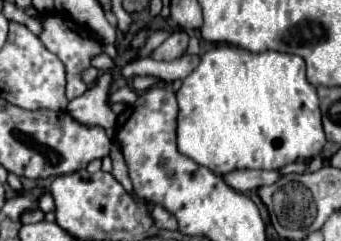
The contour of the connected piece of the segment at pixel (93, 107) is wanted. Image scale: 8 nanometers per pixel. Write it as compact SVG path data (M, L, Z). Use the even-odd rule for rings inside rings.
M101 74L93 88L89 88L83 96L69 102L67 112L83 126L99 126L113 128L117 124L117 116L113 114L107 102L107 88L111 82L111 74Z

